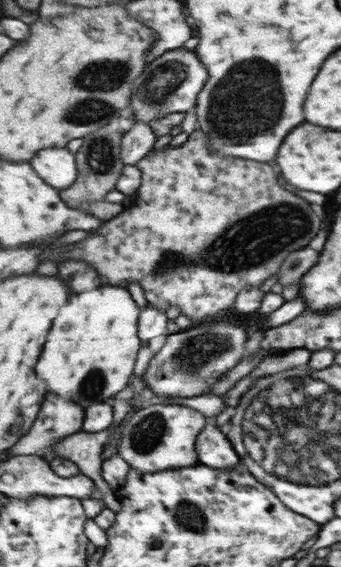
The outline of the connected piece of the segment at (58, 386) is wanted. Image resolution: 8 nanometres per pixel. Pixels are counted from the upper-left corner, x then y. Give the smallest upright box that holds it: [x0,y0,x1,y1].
[36,285,143,409]

